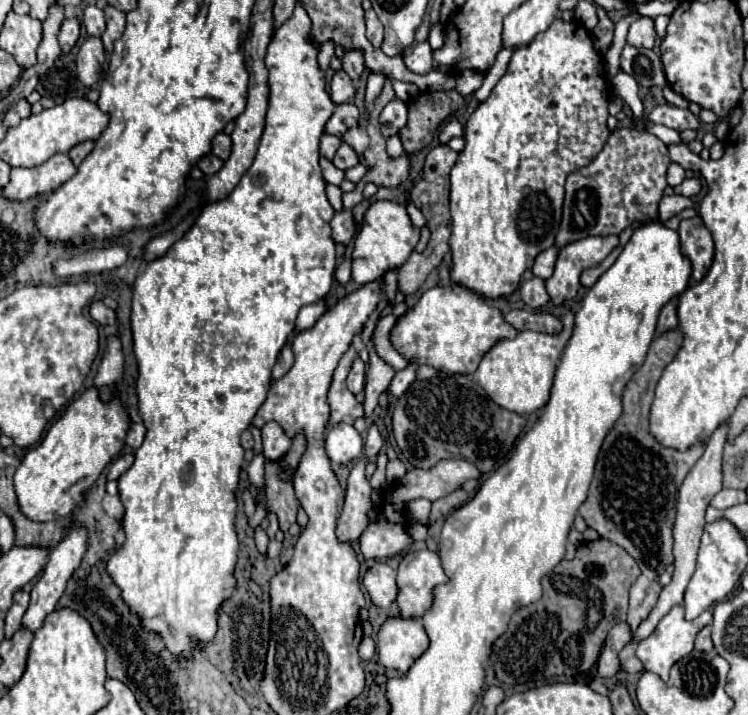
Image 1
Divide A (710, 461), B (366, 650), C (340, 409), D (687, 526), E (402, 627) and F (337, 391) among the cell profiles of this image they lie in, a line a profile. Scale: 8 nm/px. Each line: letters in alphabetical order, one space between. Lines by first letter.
A D
B
C F
E

